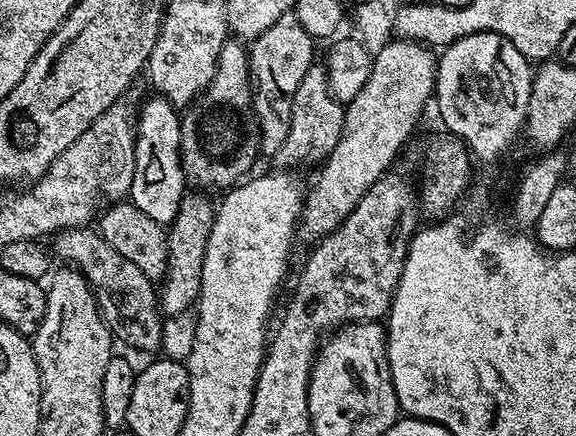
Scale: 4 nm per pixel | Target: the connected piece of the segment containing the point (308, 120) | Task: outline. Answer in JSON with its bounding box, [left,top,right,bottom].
[274,64,344,168]

